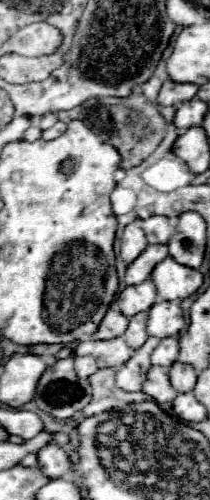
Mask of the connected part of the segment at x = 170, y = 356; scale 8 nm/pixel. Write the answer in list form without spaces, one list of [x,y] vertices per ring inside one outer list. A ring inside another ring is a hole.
[[[166,337],[160,341],[160,345],[152,353],[152,365],[160,367],[170,367],[178,359],[178,339],[176,337]]]

